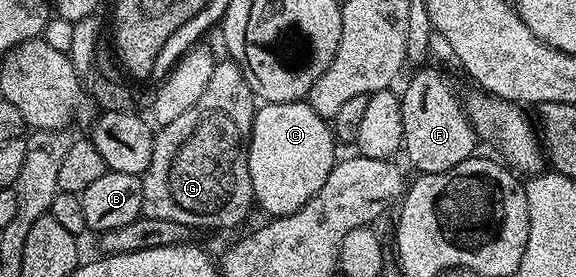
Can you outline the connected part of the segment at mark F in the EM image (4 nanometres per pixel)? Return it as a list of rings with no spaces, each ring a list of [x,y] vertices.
[[[424,66],[407,83],[407,88],[401,91],[399,104],[401,105],[401,121],[403,122],[402,154],[416,167],[416,172],[428,175],[429,173],[445,173],[445,169],[453,169],[453,165],[461,165],[461,161],[472,158],[476,154],[475,143],[477,136],[471,128],[471,121],[461,99],[447,88],[447,83],[431,68]]]

